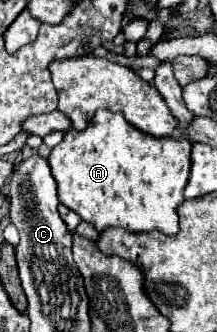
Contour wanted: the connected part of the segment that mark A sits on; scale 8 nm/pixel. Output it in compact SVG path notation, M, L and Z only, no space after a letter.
M97 109L85 131L65 131L63 141L49 153L49 165L59 187L59 201L75 211L83 221L93 223L97 231L123 227L133 233L157 229L165 235L175 235L179 231L179 217L175 209L183 203L183 189L191 169L189 155L191 141L177 137L151 137L129 125L121 113Z

